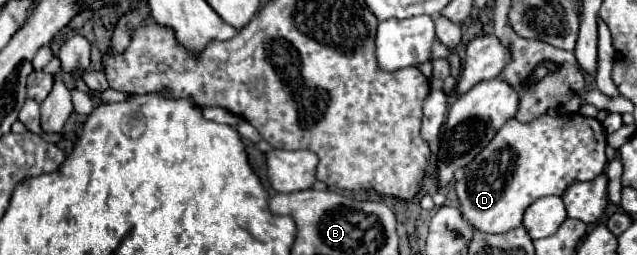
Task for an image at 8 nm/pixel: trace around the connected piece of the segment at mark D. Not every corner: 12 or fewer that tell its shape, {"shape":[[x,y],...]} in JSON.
{"shape":[[597,118],[503,124],[455,184],[481,232],[605,170]]}

